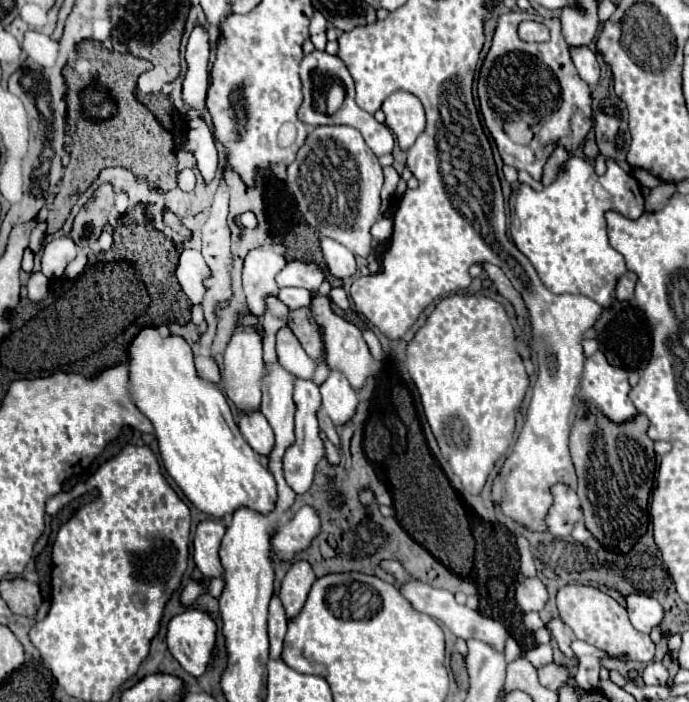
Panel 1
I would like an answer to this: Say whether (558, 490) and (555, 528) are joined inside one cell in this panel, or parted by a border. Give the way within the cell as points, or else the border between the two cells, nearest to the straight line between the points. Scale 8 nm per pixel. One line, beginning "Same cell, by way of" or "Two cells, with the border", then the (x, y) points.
Same cell, by way of (563, 509)

